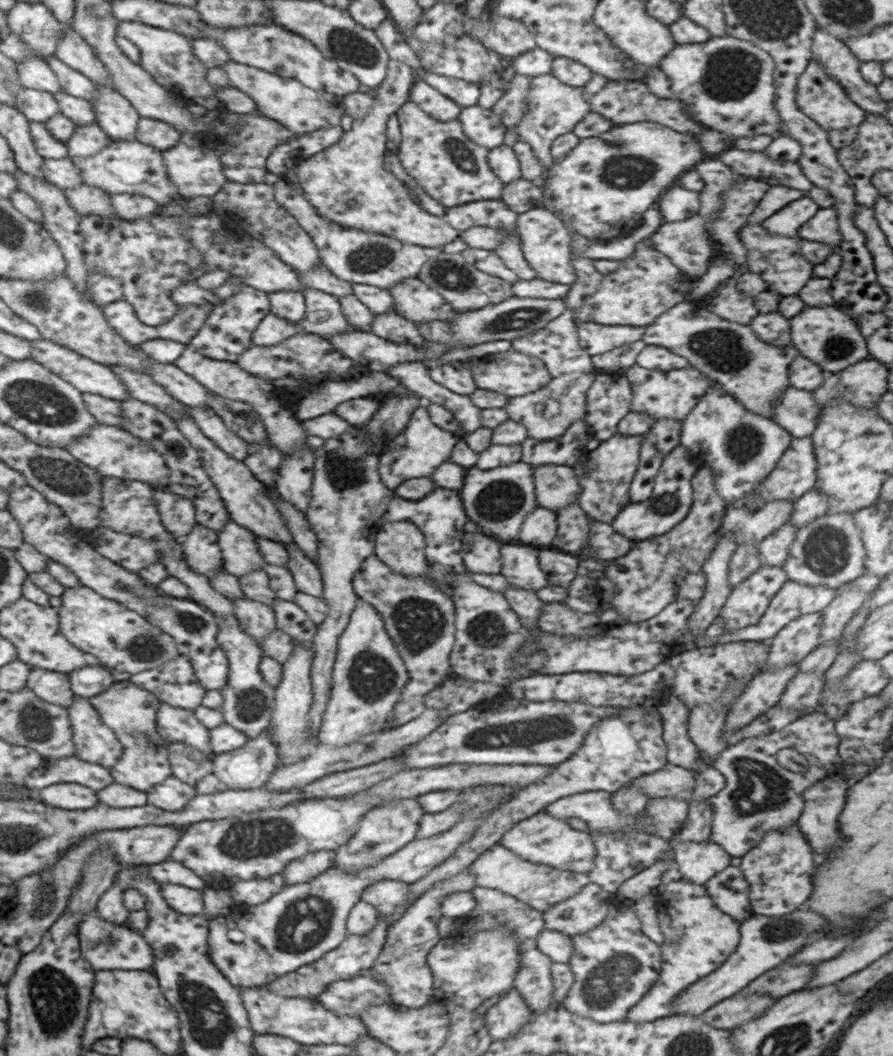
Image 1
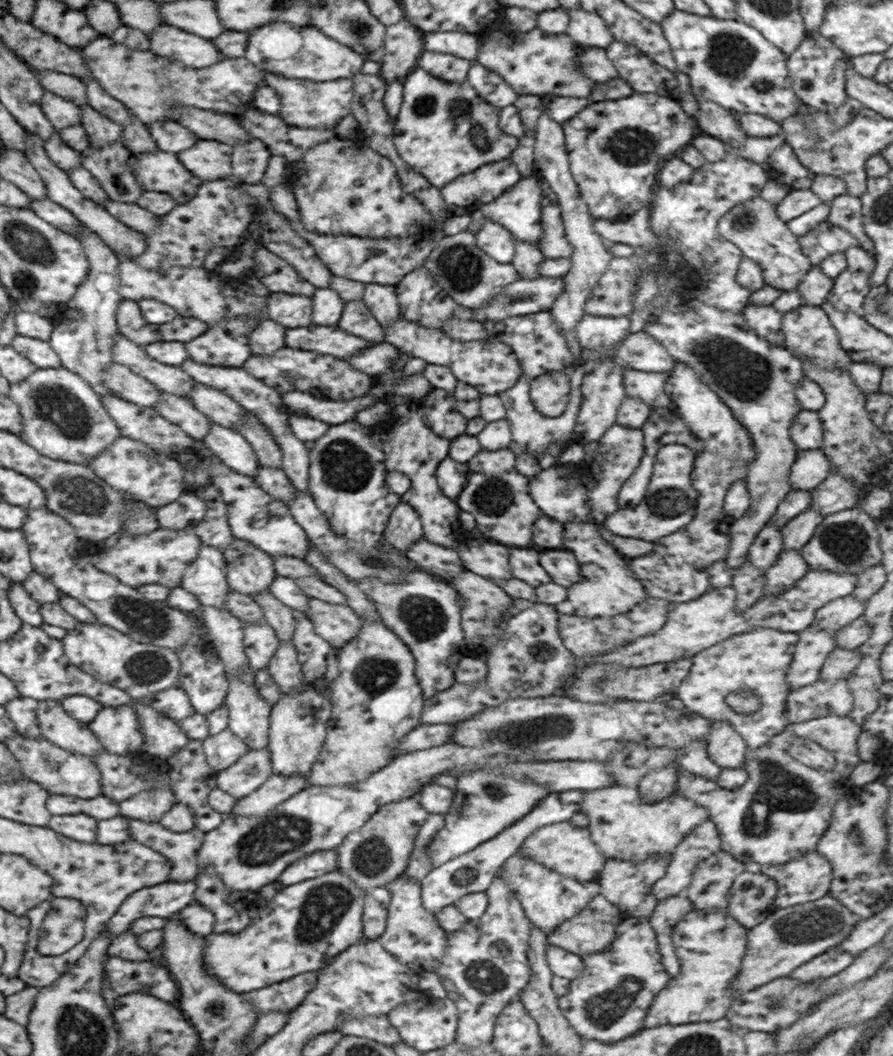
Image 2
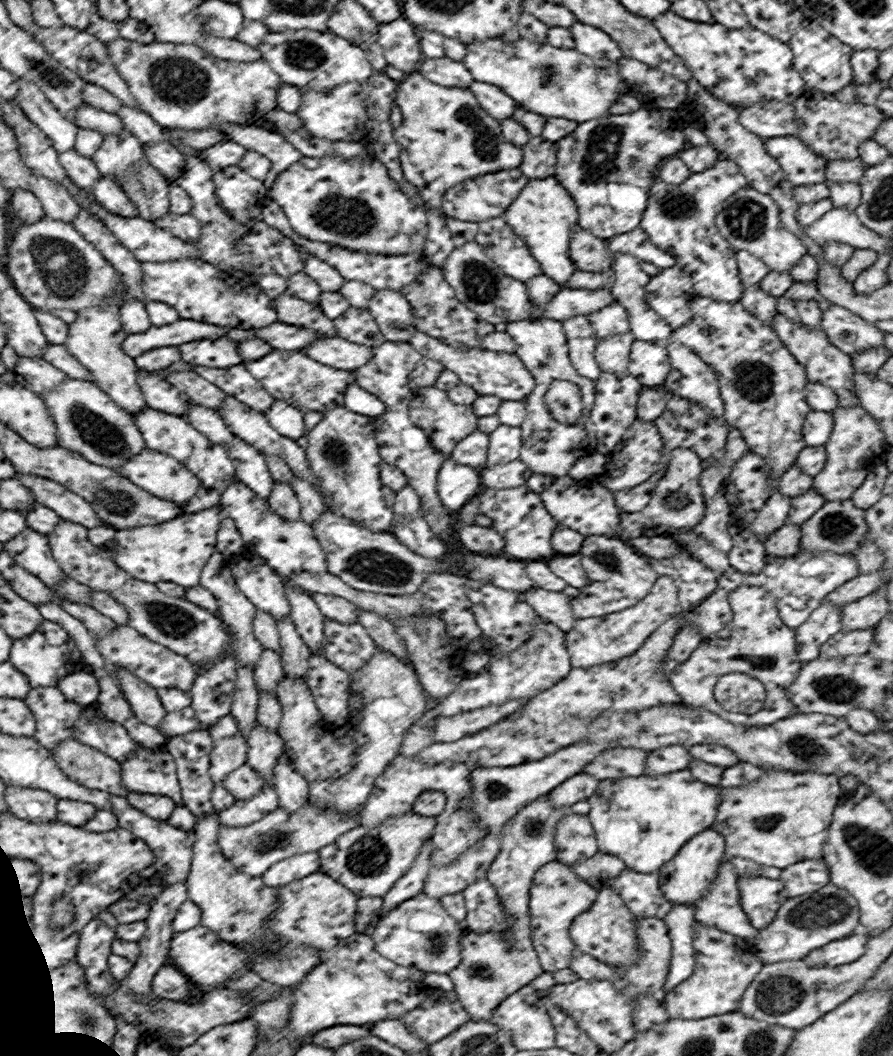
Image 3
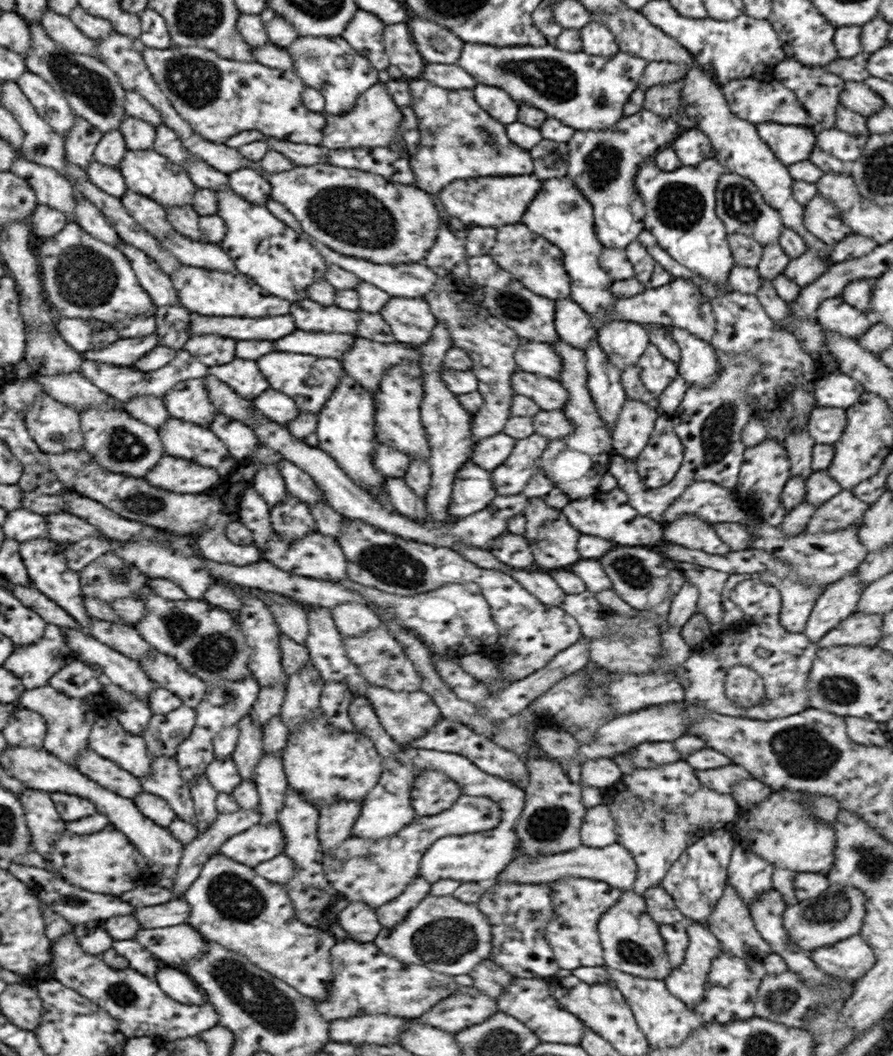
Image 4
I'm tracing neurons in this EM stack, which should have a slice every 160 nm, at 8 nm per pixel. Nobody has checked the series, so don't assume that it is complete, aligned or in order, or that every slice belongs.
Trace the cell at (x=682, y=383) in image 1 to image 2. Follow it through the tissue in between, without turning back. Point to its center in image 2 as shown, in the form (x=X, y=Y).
(x=649, y=387)

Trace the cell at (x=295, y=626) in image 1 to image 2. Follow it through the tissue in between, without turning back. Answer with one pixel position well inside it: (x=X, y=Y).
(x=319, y=661)

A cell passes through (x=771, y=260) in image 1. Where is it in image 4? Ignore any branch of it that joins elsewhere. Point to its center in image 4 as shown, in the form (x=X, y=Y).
(x=739, y=204)

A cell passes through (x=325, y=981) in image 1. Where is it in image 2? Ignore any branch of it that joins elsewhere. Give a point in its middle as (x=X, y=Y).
(x=288, y=995)

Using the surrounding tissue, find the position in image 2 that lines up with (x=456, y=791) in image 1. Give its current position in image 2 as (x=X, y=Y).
(x=459, y=786)

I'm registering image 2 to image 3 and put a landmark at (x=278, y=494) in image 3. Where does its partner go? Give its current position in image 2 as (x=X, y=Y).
(x=281, y=495)

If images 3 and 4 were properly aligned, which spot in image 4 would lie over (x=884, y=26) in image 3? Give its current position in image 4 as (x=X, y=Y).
(x=862, y=7)

